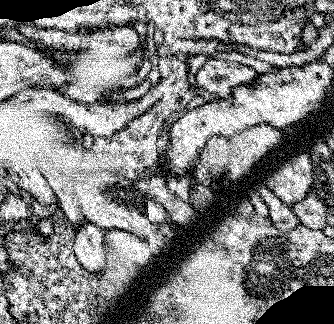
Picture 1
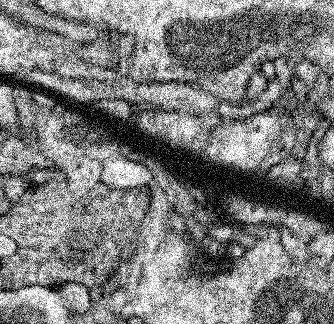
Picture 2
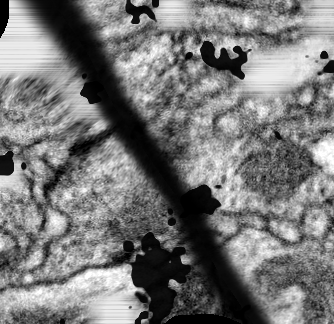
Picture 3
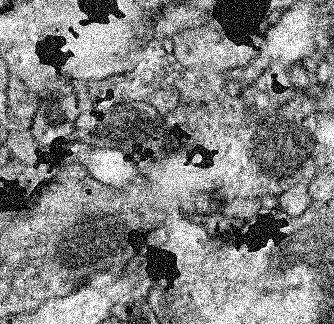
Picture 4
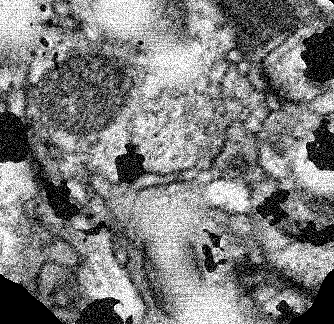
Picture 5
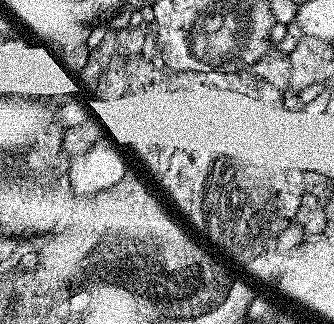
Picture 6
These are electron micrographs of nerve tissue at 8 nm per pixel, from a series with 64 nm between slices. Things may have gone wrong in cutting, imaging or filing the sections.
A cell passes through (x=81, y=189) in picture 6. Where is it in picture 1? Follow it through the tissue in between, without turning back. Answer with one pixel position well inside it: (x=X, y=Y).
(x=137, y=251)

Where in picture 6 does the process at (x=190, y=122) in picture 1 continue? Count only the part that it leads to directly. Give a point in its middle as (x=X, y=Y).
(x=328, y=17)

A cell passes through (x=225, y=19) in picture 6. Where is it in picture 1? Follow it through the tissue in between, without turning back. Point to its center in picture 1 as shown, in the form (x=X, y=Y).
(x=218, y=74)

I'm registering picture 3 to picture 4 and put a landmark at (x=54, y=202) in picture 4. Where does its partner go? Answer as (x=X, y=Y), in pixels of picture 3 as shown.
(x=106, y=166)

